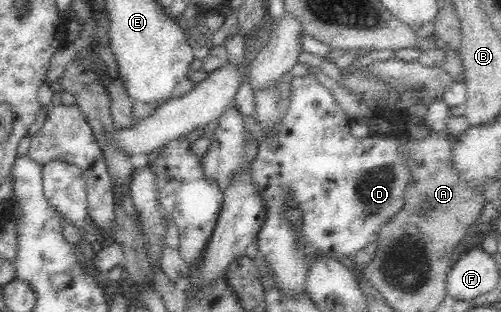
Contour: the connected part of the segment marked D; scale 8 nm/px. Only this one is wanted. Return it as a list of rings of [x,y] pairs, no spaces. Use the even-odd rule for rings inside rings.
[[[314,75],[295,76],[289,83],[288,110],[279,122],[279,131],[259,143],[258,154],[251,162],[247,175],[266,207],[266,222],[255,238],[259,257],[264,257],[276,285],[286,295],[298,295],[307,291],[307,253],[316,257],[328,255],[336,261],[342,260],[342,256],[353,258],[359,250],[376,240],[376,233],[404,206],[404,192],[411,180],[404,147],[398,137],[370,134],[368,137],[355,138],[350,133],[353,119],[342,111],[332,92],[319,83]],[[288,202],[297,206],[302,215],[304,240],[300,246],[295,246],[295,228],[285,218]]]

